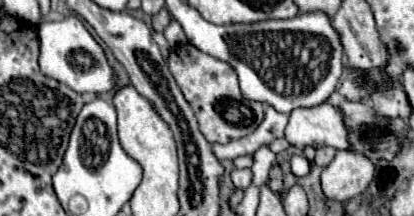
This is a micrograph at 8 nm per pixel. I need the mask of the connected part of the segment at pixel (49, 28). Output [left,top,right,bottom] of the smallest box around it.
[37,16,117,94]

